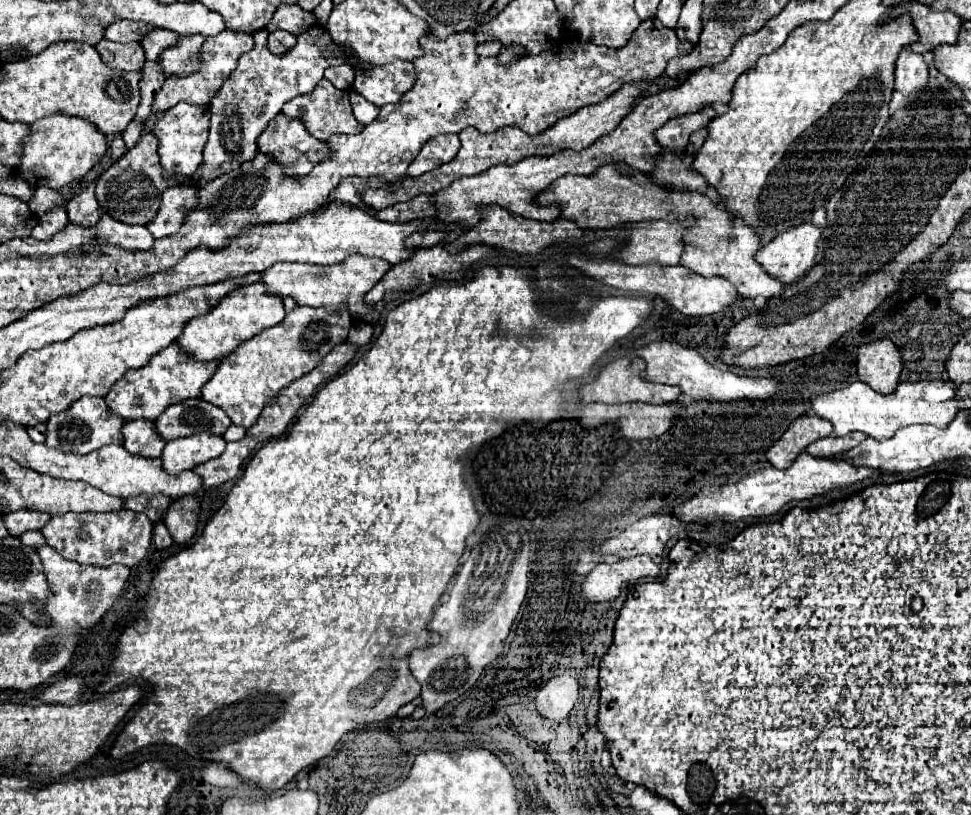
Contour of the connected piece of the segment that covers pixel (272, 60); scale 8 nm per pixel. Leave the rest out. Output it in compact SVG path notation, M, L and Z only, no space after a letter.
M311 26L305 34L297 36L297 44L287 54L271 54L267 50L267 30L253 34L255 46L243 54L237 68L227 76L223 86L211 100L211 128L209 140L203 150L203 164L191 176L193 186L205 186L209 180L235 170L241 162L253 160L257 154L257 136L269 126L269 122L281 112L281 106L295 96L311 92L323 78L325 68L339 64L355 64L341 46L337 46L323 26Z

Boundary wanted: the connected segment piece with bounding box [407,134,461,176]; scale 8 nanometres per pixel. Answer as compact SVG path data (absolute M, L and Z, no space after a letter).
M441 134L431 138L429 142L423 144L421 152L415 156L415 160L407 168L407 176L421 176L449 160L455 158L459 152L461 140L457 134Z

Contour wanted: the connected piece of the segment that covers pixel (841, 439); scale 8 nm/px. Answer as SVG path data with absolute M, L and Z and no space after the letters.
M851 432L847 436L827 436L821 440L815 440L813 444L807 446L807 452L811 456L831 456L831 454L841 454L853 446L857 446L863 440L865 434Z

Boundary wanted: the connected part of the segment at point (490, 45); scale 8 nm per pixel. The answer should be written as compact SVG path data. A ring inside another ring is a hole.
M489 40L489 42L479 44L476 52L479 52L481 56L495 56L495 54L499 54L499 50L501 50L501 48L503 48L503 44L501 44L501 42L497 42L497 40Z

